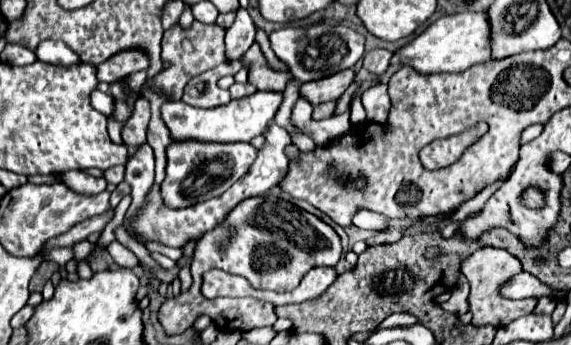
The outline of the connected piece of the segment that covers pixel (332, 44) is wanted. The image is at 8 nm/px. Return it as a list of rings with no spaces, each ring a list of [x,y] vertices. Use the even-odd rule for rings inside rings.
[[[319,24],[311,28],[283,26],[271,32],[269,40],[277,58],[289,66],[295,80],[299,82],[319,80],[319,78],[325,78],[325,76],[331,76],[335,72],[355,66],[363,58],[363,44],[365,44],[365,38],[361,34],[357,34],[353,28],[343,26],[343,24],[337,24],[333,28],[327,24]]]

